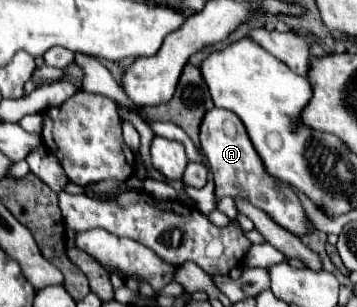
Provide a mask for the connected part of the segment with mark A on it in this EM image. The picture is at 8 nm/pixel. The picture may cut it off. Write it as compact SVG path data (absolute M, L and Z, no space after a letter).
M211 108L201 120L199 140L215 174L215 196L217 198L245 196L257 208L263 208L269 216L273 216L277 224L281 224L283 228L289 228L289 232L307 236L307 218L305 218L299 198L287 186L281 186L271 174L265 172L261 158L257 156L245 132L245 126L237 114L229 110L221 110L221 108Z

